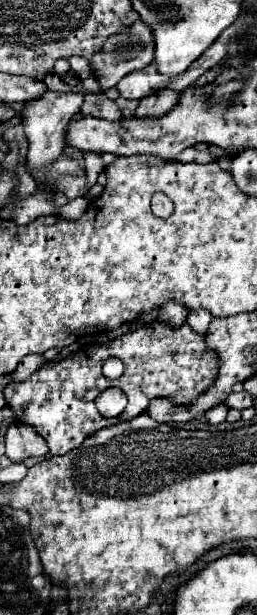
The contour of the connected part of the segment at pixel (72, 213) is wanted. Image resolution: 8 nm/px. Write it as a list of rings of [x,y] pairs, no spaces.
[[[76,197],[68,205],[62,205],[58,215],[64,217],[64,219],[80,219],[84,215],[86,207],[88,207],[88,201],[84,197]]]

